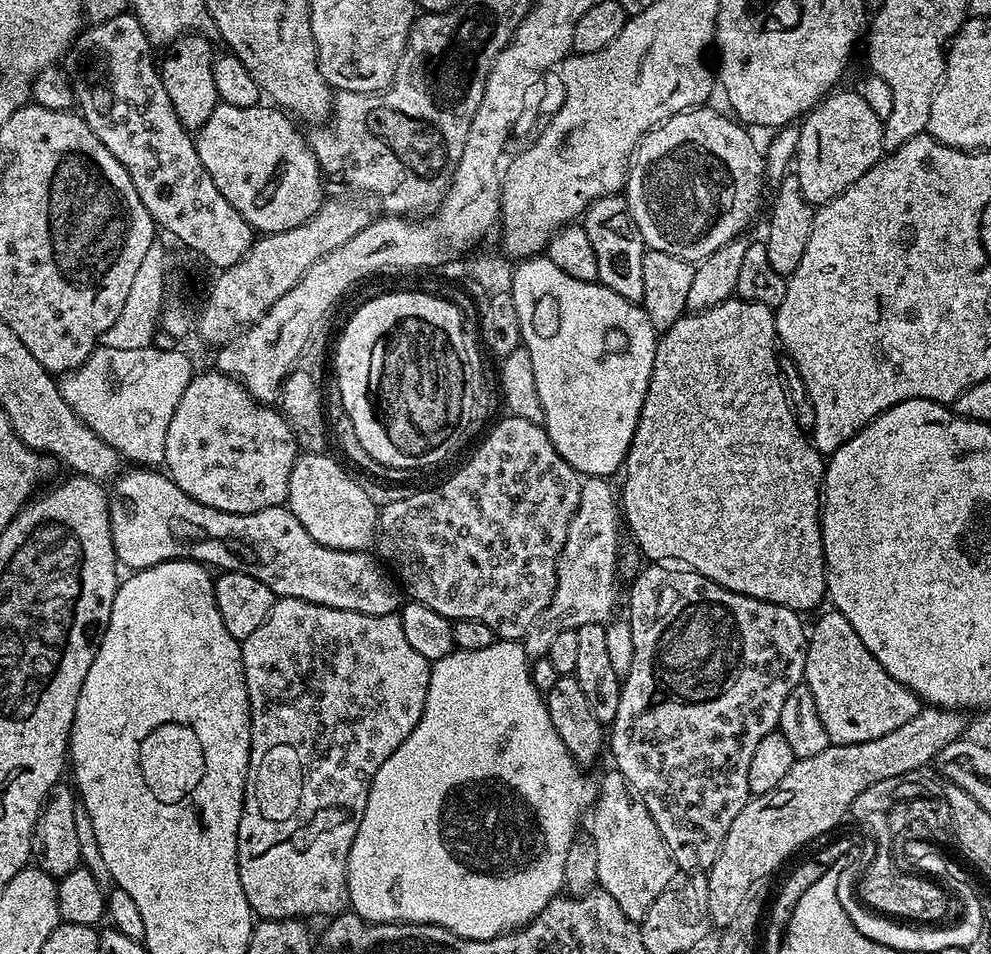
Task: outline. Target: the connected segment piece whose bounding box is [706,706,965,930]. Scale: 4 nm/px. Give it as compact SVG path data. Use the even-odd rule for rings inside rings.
M921 707L920 713L910 718L910 722L905 722L898 730L890 730L890 734L882 734L882 738L857 744L832 744L822 750L822 754L814 754L814 758L797 760L794 766L790 766L786 778L782 778L782 782L774 786L774 790L766 790L766 794L752 796L746 806L738 810L738 818L730 822L730 830L726 830L722 850L718 850L718 858L714 858L712 865L706 869L706 906L710 910L713 925L723 930L738 915L738 909L742 907L742 901L746 898L750 886L767 881L767 876L791 852L798 851L803 844L808 844L811 840L826 835L831 828L838 827L840 819L846 814L849 815L854 798L858 798L862 790L874 786L874 782L899 776L908 778L916 774L919 768L924 768L927 764L929 767L943 748L965 735L964 716L963 711L954 708Z

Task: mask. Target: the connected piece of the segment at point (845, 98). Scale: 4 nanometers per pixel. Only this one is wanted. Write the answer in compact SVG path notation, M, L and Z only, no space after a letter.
M833 91L824 97L799 125L794 175L809 204L819 206L858 182L885 155L884 122L866 106L859 91Z

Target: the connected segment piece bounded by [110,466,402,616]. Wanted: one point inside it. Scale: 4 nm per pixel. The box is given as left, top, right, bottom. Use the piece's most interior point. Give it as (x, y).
(153, 520)

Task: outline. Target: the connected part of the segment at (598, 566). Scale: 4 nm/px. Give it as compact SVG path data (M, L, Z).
M603 476L587 477L580 485L580 493L578 494L578 510L574 510L574 518L570 518L570 530L566 530L566 542L562 546L562 554L556 559L556 585L554 586L554 598L550 598L550 606L546 606L546 610L542 610L542 614L538 614L538 618L530 626L530 630L526 630L522 641L524 653L529 658L544 658L547 657L551 644L554 643L554 638L558 638L558 634L563 632L575 632L577 628L582 626L590 626L591 624L604 624L605 621L613 615L612 607L616 604L616 580L618 581L618 565L620 563L620 550L622 547L620 540L620 528L622 532L622 510L618 505L618 496L612 493L612 488L607 479Z

